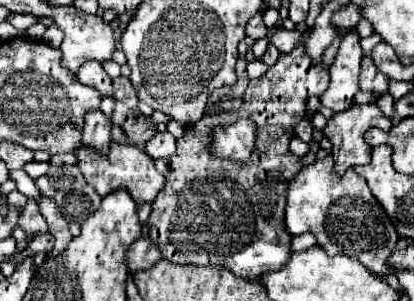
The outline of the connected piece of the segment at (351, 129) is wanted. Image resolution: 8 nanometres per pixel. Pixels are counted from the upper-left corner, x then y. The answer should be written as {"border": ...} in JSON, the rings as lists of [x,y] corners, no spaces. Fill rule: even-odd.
{"border":[[[369,103],[369,105],[351,105],[347,111],[335,113],[335,115],[327,121],[323,133],[325,133],[325,137],[327,137],[327,139],[331,141],[331,145],[333,145],[331,155],[333,155],[333,161],[335,161],[335,171],[337,171],[339,175],[343,175],[349,167],[365,165],[365,163],[371,161],[371,147],[365,145],[365,141],[363,141],[365,131],[371,129],[371,127],[377,127],[377,129],[381,129],[381,131],[389,131],[389,129],[391,129],[391,119],[387,119],[387,117],[379,111],[379,107],[377,107],[375,103]]]}

